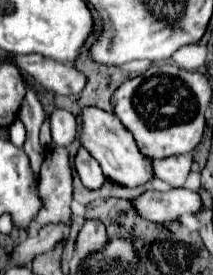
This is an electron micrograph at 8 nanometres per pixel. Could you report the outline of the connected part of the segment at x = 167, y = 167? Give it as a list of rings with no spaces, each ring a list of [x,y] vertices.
[[[192,154],[170,156],[170,158],[162,158],[162,160],[154,160],[152,166],[154,166],[154,178],[160,178],[174,186],[184,186],[188,174],[192,172],[194,158],[192,158]]]

